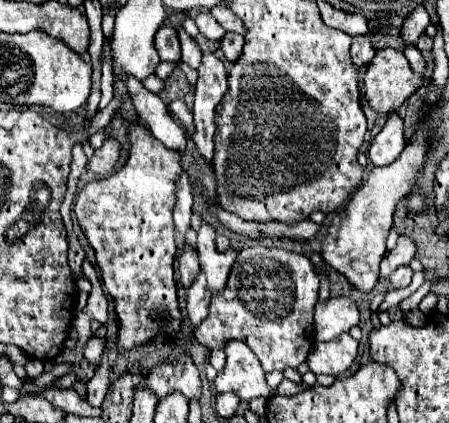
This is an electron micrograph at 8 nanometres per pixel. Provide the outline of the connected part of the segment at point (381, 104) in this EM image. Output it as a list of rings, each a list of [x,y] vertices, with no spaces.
[[[379,49],[365,71],[363,83],[369,105],[377,113],[387,115],[391,109],[399,109],[405,103],[421,85],[421,77],[411,71],[401,51]]]

